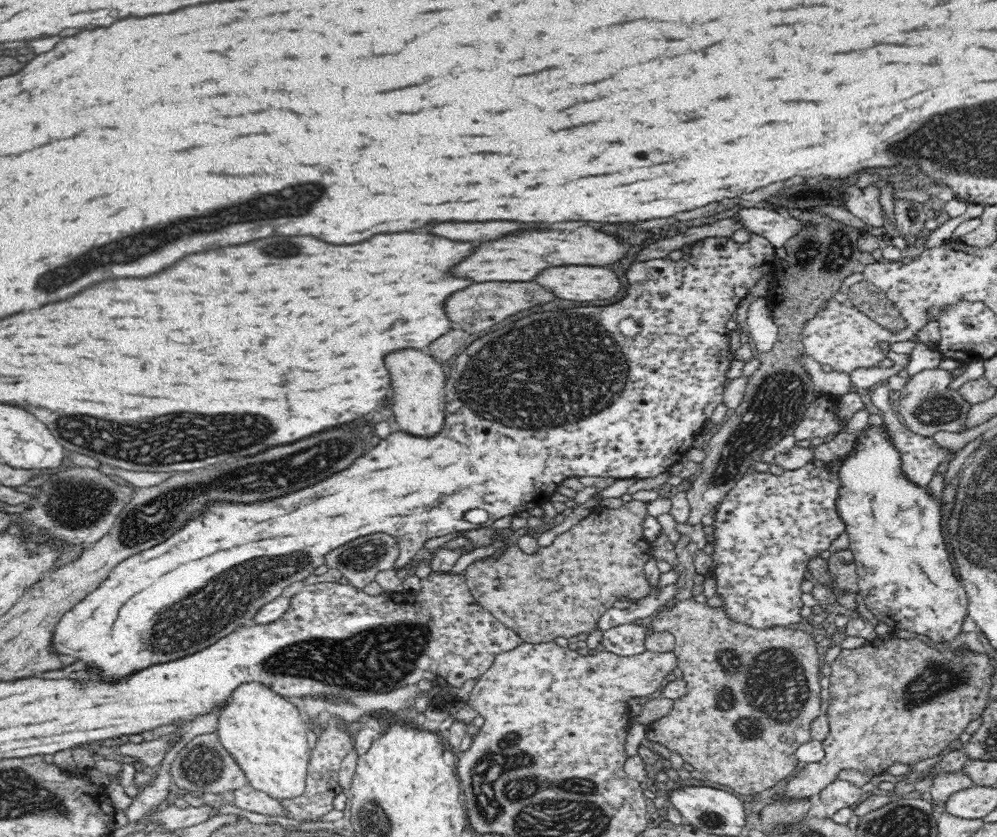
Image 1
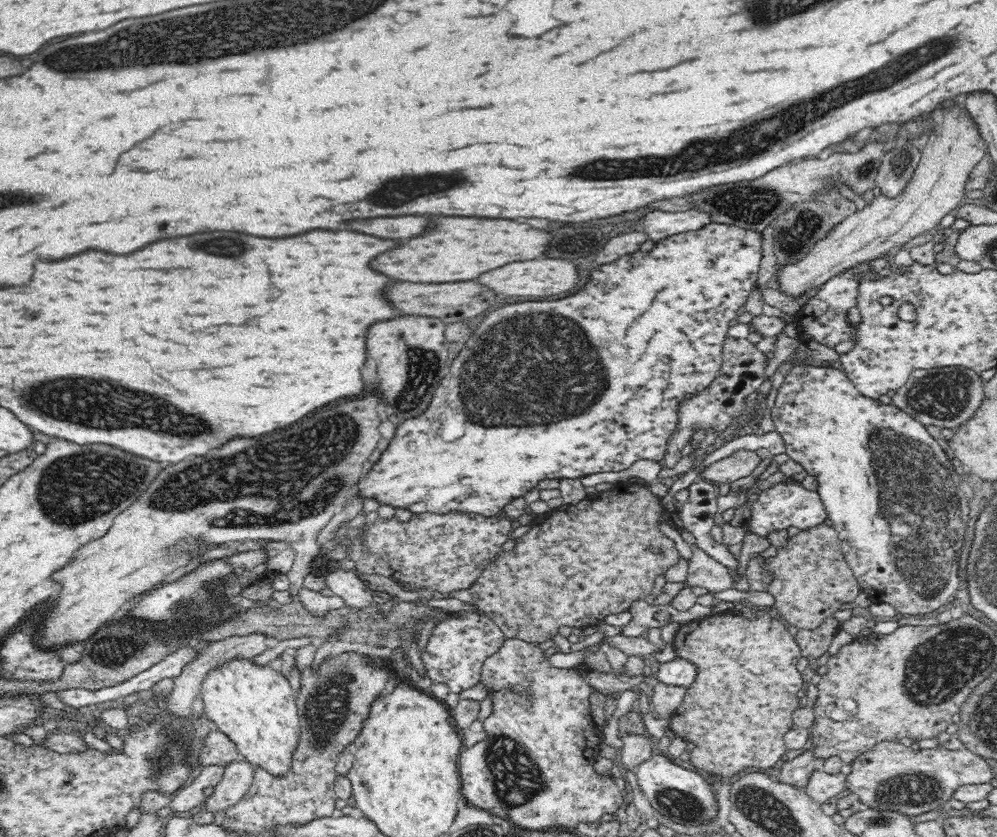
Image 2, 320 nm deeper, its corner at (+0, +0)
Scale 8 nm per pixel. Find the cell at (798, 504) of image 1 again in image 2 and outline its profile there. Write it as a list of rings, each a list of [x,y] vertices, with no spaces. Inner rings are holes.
[[[790,477],[785,478],[770,489],[761,490],[760,498],[752,504],[750,519],[744,524],[745,530],[752,530],[760,536],[767,537],[772,530],[784,530],[794,526],[800,530],[813,529],[826,520],[827,512],[816,491],[802,487],[800,483]]]

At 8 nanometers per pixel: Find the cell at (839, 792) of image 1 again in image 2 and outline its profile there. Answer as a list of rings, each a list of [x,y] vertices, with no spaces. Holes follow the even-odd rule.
[[[814,770],[814,772],[810,772],[807,784],[801,789],[809,798],[821,805],[847,790],[844,782],[846,782],[846,775],[842,773],[828,774],[823,770]]]

